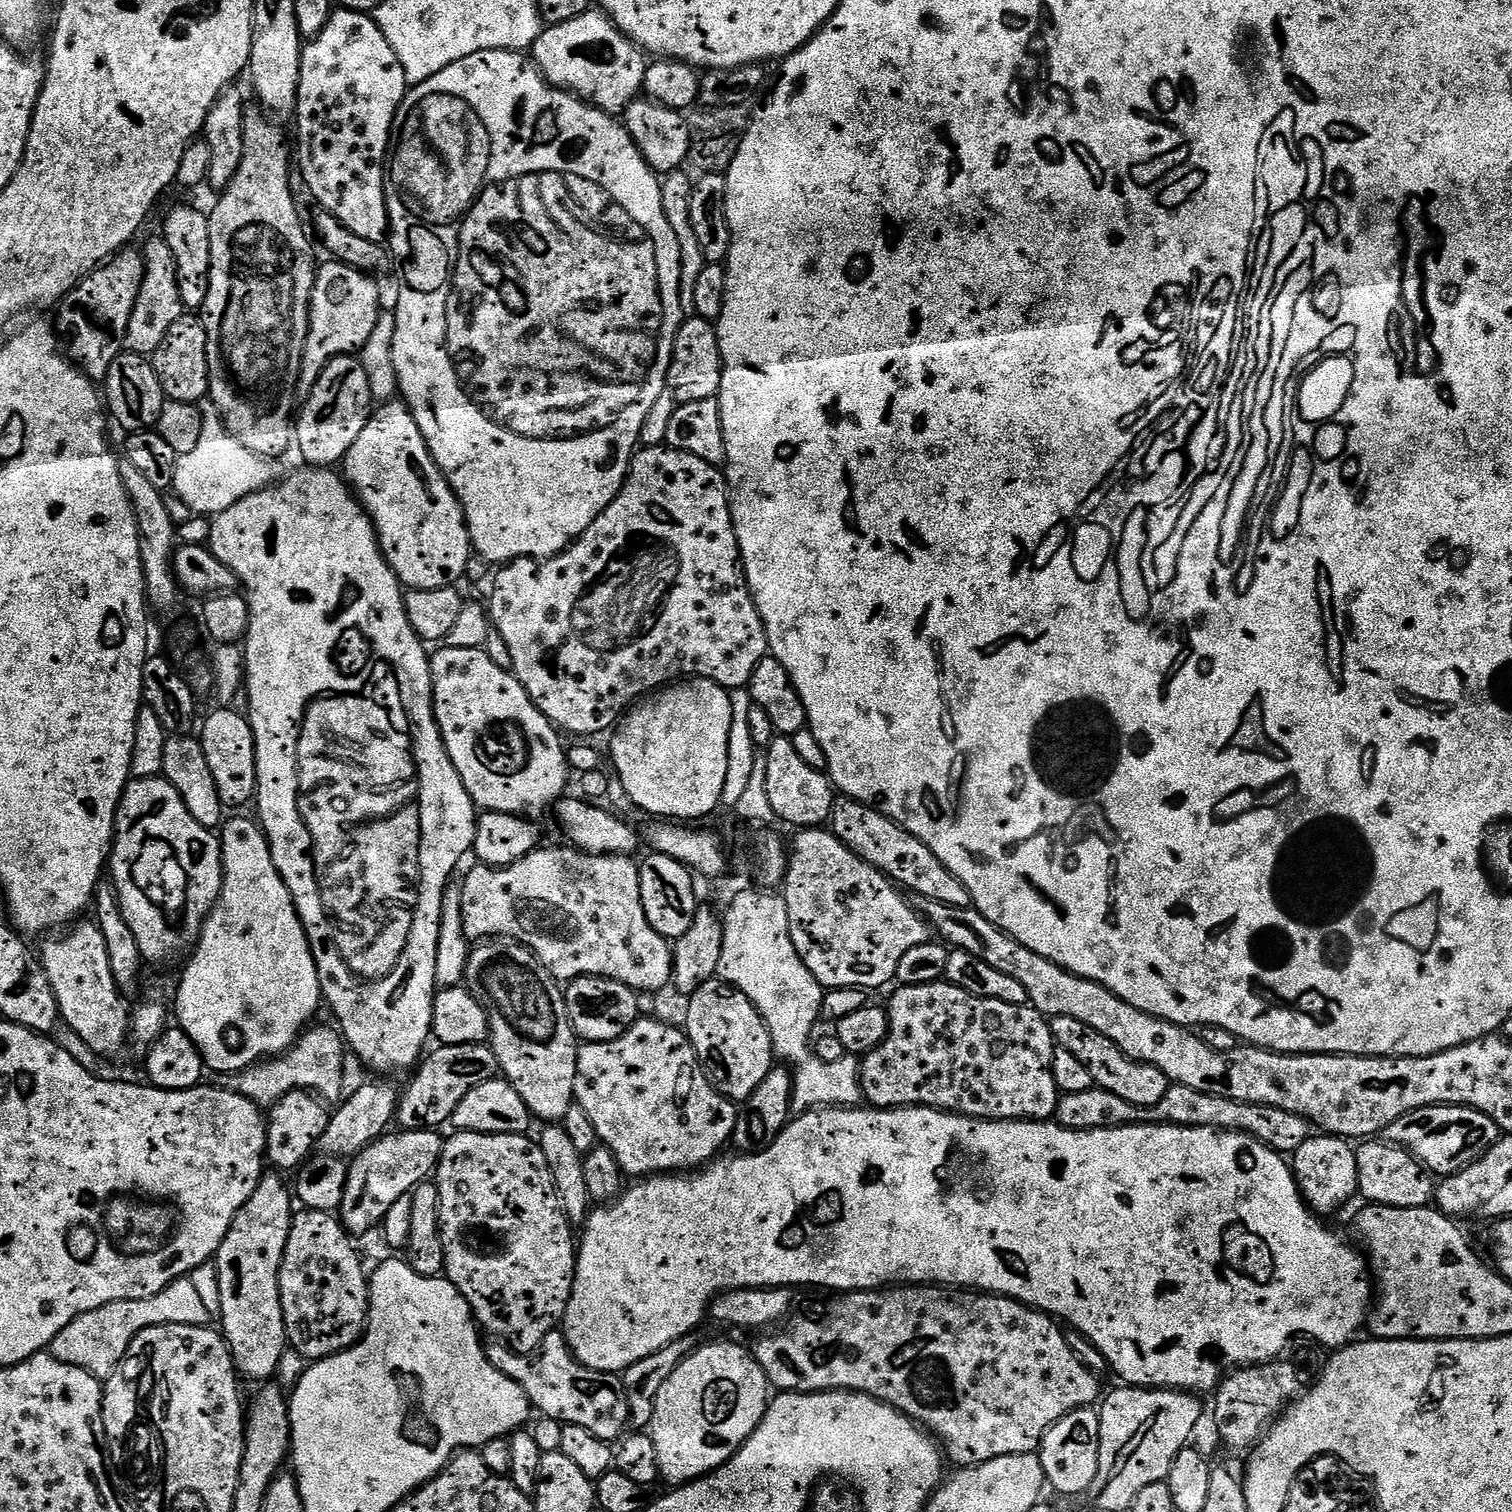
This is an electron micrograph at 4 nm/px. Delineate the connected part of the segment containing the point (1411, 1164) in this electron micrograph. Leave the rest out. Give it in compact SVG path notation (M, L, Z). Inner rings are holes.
M1368 1138L1355 1145L1355 1152L1358 1168L1358 1192L1361 1197L1365 1196L1368 1204L1381 1204L1395 1208L1427 1208L1433 1203L1433 1177L1428 1169L1419 1160L1415 1160L1404 1148L1399 1148L1397 1144L1389 1144L1380 1138Z

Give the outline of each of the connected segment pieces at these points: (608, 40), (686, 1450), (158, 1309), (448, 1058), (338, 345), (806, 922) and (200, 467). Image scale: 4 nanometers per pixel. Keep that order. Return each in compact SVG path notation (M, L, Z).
M589 10L578 14L578 18L570 18L570 22L562 22L545 27L540 37L532 43L530 49L532 61L544 75L544 79L554 88L561 88L580 97L593 108L607 112L608 115L619 117L644 91L644 79L650 60L644 49L626 38L616 24L604 12Z
M716 1340L713 1344L704 1344L692 1351L685 1360L680 1363L674 1370L674 1374L670 1374L670 1378L666 1378L666 1382L662 1382L662 1390L658 1390L656 1401L654 1402L654 1418L650 1425L650 1435L654 1446L658 1449L658 1470L660 1471L660 1480L666 1482L669 1480L669 1485L679 1486L688 1484L691 1480L697 1480L700 1476L707 1476L716 1468L721 1468L727 1464L730 1457L745 1444L750 1438L750 1434L754 1434L754 1430L762 1422L764 1417L764 1409L766 1407L766 1396L764 1400L764 1388L768 1384L766 1374L762 1370L762 1366L756 1360L755 1355L751 1351L748 1352L740 1344L735 1344L732 1340Z
M192 1278L176 1280L166 1290L154 1294L154 1298L141 1300L123 1300L110 1302L98 1310L90 1310L81 1316L75 1316L54 1338L50 1351L58 1362L66 1362L70 1366L78 1366L86 1370L91 1376L107 1378L113 1376L116 1367L124 1360L128 1348L134 1338L142 1330L163 1324L185 1324L203 1328L211 1325L214 1312L208 1309L204 1296Z
M487 1043L466 1046L445 1044L436 1046L436 1049L430 1052L419 1061L414 1072L416 1077L409 1082L405 1092L403 1089L398 1100L395 1123L401 1129L410 1132L417 1132L423 1128L436 1130L441 1127L439 1124L447 1125L458 1102L462 1102L462 1098L466 1098L466 1094L470 1094L474 1086L497 1079L498 1076L496 1056Z
M335 258L329 261L329 264L319 265L316 290L312 295L312 329L308 331L302 373L308 382L317 380L320 371L336 357L359 353L374 334L382 315L380 288L372 281L375 279L369 273L359 272Z
M827 827L805 828L795 834L797 836L793 838L792 844L790 840L788 872L782 881L782 895L786 902L786 914L790 918L790 938L794 942L794 950L798 950L798 958L802 958L806 970L810 970L810 974L814 974L816 981L826 990L833 988L873 990L872 988L880 988L883 984L889 983L891 985L896 979L898 962L902 962L902 954L906 954L906 950L910 950L910 946L922 946L933 939L934 928L932 924L912 907L909 897L893 881L889 880L884 873L879 872L874 866L867 864L861 856L854 854L854 850L847 848Z
M209 427L198 446L194 446L190 454L177 459L172 488L175 495L190 506L193 514L200 515L201 512L207 518L215 518L219 512L230 510L234 502L283 480L290 472L284 462L280 458L259 456L246 450L246 446L242 446L242 442L238 442L238 438L223 427Z

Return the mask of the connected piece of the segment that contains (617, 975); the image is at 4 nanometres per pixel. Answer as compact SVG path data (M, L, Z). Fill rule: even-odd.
M541 846L509 868L475 866L462 883L462 926L469 941L508 936L526 945L550 970L557 982L579 976L601 976L622 981L642 994L668 988L673 970L672 946L658 934L645 916L641 900L639 863L629 855L595 856L571 846Z

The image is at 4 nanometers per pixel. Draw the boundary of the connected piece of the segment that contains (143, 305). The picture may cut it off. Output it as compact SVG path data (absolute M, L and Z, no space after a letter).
M156 238L142 248L142 255L144 285L140 288L140 301L136 304L136 318L130 340L133 345L136 343L141 348L137 348L141 353L149 354L148 352L155 353L167 344L174 329L185 319L183 316L186 315L186 309L180 289L180 275L174 262L174 250L170 250L163 238Z

